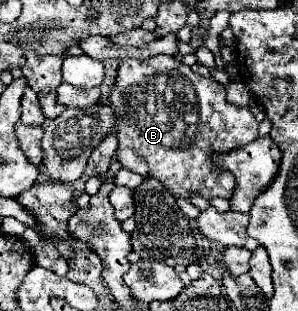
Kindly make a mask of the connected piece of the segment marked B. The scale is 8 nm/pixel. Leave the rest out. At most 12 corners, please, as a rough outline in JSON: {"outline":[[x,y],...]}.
{"outline":[[164,54],[122,60],[108,104],[44,124],[52,182],[118,160],[172,196],[230,198],[210,156],[258,138],[226,86]]}

